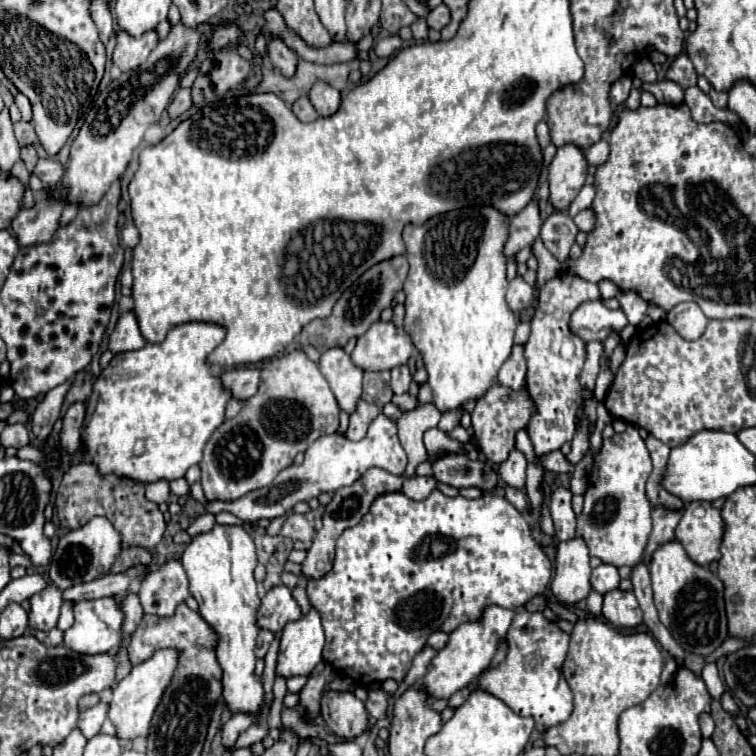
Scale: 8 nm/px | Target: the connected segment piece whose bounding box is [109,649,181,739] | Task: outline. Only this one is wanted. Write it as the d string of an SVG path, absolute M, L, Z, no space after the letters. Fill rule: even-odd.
M159 649L147 661L135 665L131 673L117 683L113 689L113 699L109 703L109 719L115 723L119 739L135 739L149 733L153 713L161 703L167 685L171 683L171 677L179 665L179 657L181 653L177 649Z

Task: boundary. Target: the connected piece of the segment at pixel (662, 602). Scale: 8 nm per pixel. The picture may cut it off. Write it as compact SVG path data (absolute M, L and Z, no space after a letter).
M679 541L659 545L649 561L655 607L661 623L685 653L709 655L727 639L727 619L723 607L723 583L709 567L691 561Z

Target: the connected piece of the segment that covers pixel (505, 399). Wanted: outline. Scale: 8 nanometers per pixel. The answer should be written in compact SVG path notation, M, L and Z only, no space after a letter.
M493 385L475 405L475 411L471 413L473 417L473 431L479 439L479 447L483 455L491 463L503 463L507 459L507 453L515 447L515 431L527 427L527 421L531 417L533 405L531 399L527 397L527 391L511 391L501 385Z

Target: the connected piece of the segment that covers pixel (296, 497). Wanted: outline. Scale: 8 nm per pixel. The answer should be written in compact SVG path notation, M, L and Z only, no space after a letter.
M379 413L371 421L369 431L361 441L357 441L357 443L347 441L339 433L323 435L305 451L305 461L301 465L289 465L275 477L275 481L271 485L251 491L251 493L243 495L239 501L209 503L207 511L211 511L211 513L229 511L247 523L257 523L259 519L275 519L275 517L285 515L299 501L309 501L309 499L317 497L319 493L335 493L337 489L341 489L345 485L353 485L371 467L381 467L389 473L399 475L399 473L403 473L405 465L407 465L407 453L401 447L399 437L397 437L397 421L389 419L385 413Z

